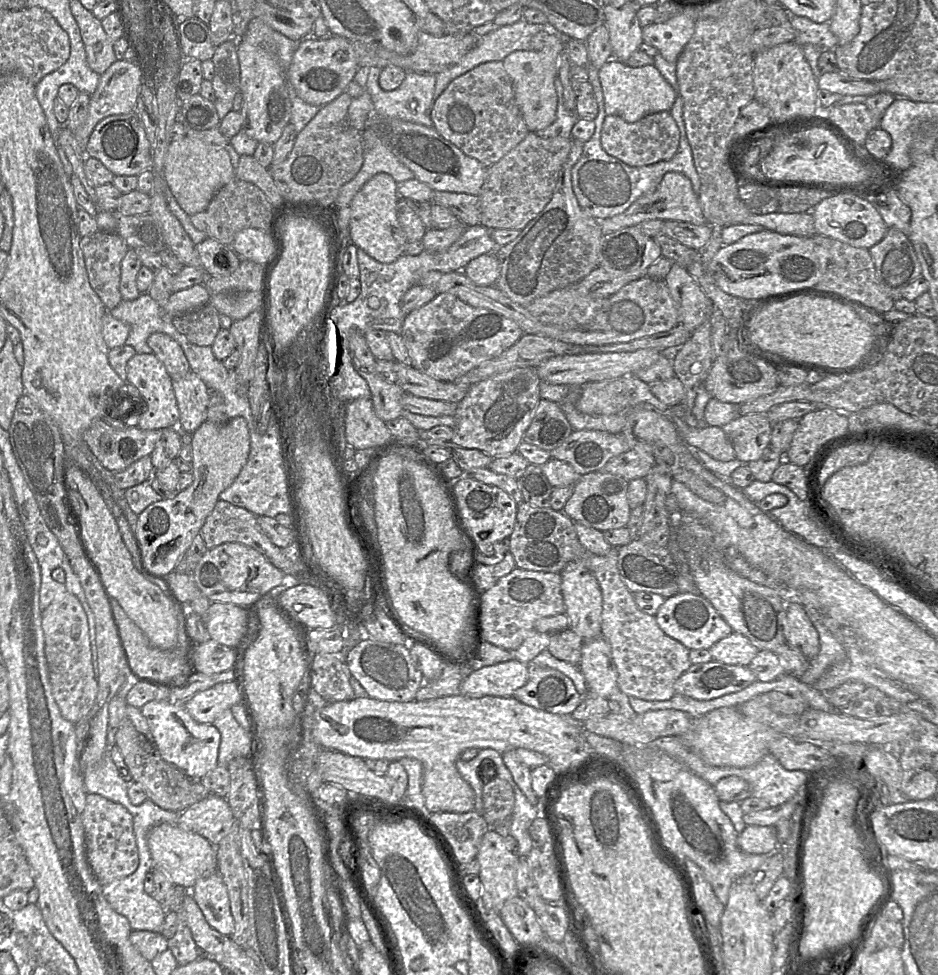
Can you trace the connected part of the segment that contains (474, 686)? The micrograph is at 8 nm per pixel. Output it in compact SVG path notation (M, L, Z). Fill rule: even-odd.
M517 660L483 666L462 680L460 695L511 697L529 678L528 665Z

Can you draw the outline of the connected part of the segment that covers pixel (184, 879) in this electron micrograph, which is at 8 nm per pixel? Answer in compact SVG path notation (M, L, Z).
M163 823L153 827L147 837L153 867L162 870L173 884L191 889L195 882L218 870L216 846L204 837L177 824Z

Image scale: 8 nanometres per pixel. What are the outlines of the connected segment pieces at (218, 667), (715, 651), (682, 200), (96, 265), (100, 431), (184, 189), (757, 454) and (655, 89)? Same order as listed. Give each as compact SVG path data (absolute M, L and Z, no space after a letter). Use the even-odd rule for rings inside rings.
M214 639L197 644L194 650L194 663L198 673L210 675L230 670L236 660L236 646L229 647Z
M733 632L709 649L713 661L748 667L759 649L744 635Z
M678 172L666 173L654 193L638 198L623 213L611 218L597 219L597 222L603 233L607 234L622 228L636 226L647 220L679 221L696 226L707 224L699 196L694 192L691 181Z
M97 231L80 239L85 267L92 289L107 311L122 302L119 290L121 262L128 251L124 239L116 232Z
M96 419L83 435L83 440L98 461L116 473L127 469L142 457L150 456L163 429L143 430L138 426L116 429L103 419Z
M185 136L169 143L163 176L178 205L191 216L208 207L216 193L235 178L235 169L225 149Z
M766 414L740 416L721 429L733 446L735 459L745 464L758 460L770 446L772 424Z
M612 58L600 68L599 78L606 114L619 116L630 123L638 122L651 114L670 112L676 100L673 87L654 65L630 67Z

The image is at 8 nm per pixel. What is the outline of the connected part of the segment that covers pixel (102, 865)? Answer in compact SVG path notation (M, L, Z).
M87 794L82 813L88 864L103 886L131 875L139 865L132 815L122 805L98 794Z

